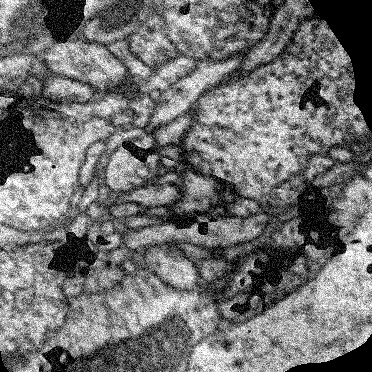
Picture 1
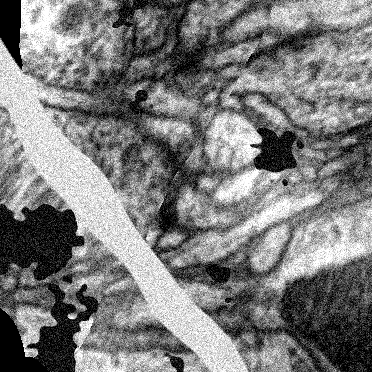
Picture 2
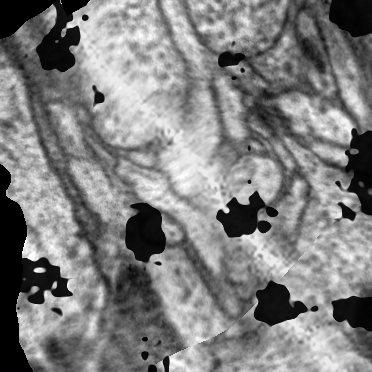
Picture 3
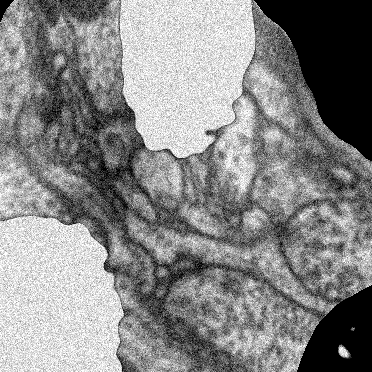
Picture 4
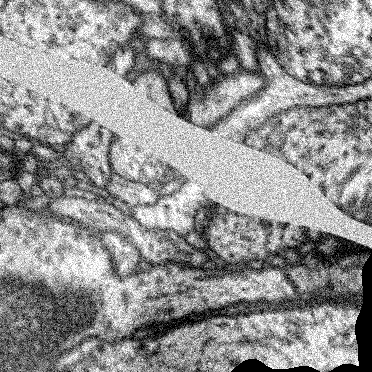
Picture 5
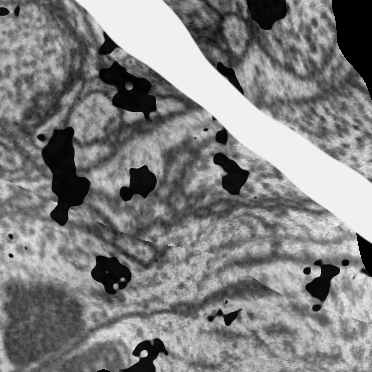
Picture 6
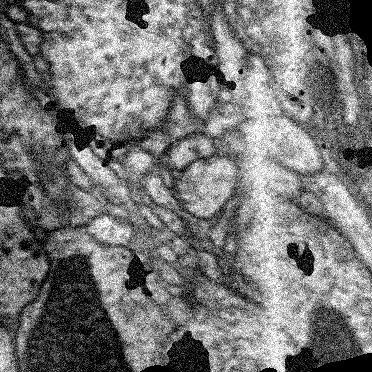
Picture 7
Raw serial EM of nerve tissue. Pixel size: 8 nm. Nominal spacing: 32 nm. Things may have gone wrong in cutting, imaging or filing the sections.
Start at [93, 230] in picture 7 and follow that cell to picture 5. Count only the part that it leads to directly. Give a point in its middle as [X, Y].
[126, 258]

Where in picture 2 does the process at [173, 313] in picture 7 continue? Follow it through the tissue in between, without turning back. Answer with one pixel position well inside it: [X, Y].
[368, 186]

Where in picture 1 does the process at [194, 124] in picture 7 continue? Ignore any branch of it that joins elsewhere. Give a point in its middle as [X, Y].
[169, 135]

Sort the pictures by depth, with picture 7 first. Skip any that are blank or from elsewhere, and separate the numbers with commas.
7, 1, 2, 3, 5, 4, 6

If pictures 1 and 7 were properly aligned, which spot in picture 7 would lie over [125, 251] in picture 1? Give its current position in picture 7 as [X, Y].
[151, 250]

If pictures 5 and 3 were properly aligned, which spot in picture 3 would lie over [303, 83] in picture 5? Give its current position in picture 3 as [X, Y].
[203, 45]

